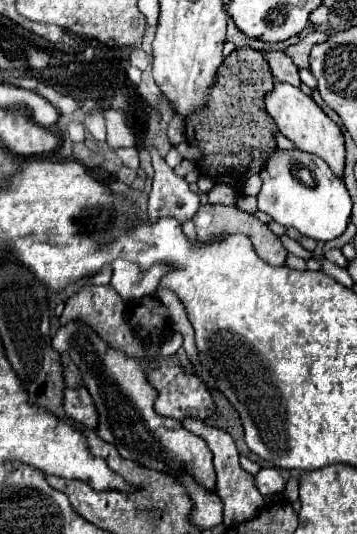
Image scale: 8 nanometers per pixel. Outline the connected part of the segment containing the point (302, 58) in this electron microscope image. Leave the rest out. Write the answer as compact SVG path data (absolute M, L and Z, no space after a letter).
M311 32L311 34L307 34L299 44L295 44L295 46L289 46L285 52L293 58L293 62L299 66L299 68L309 68L309 52L311 52L311 48L315 46L315 44L321 44L321 42L325 42L329 36L327 34L323 34L323 32Z

